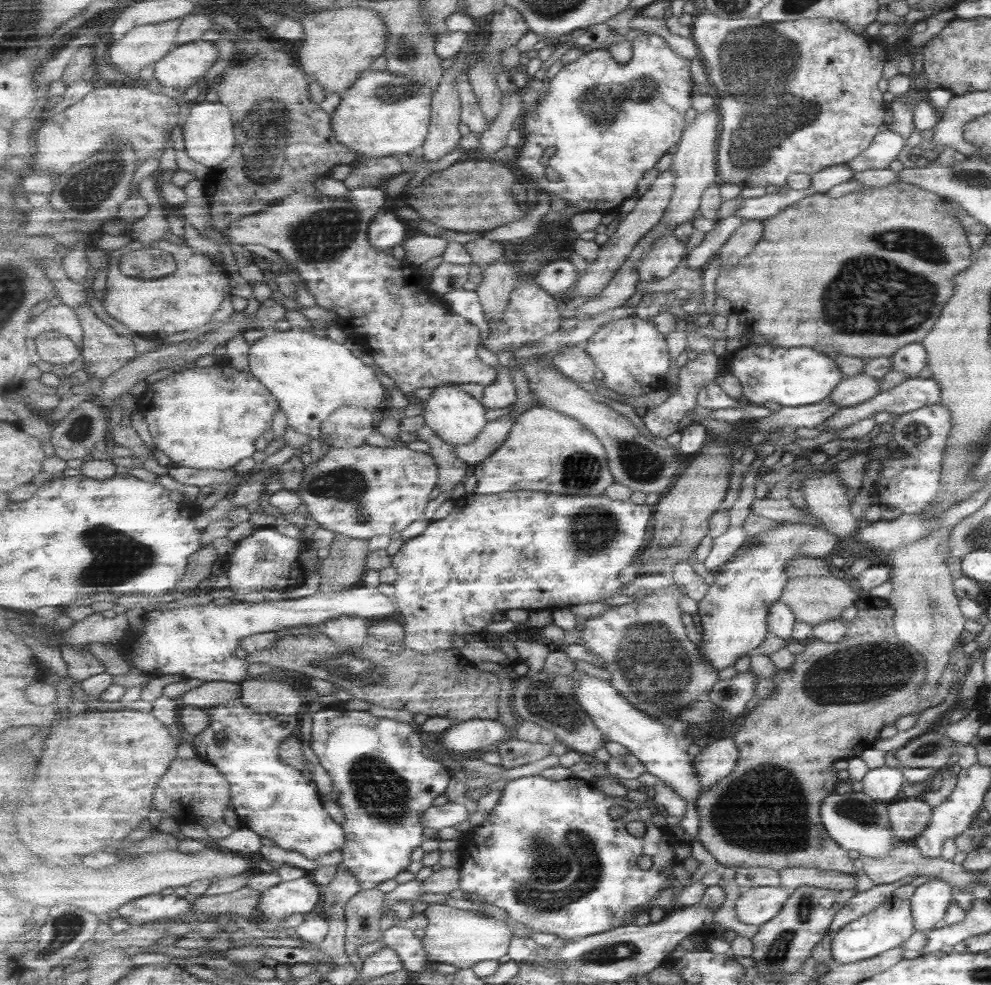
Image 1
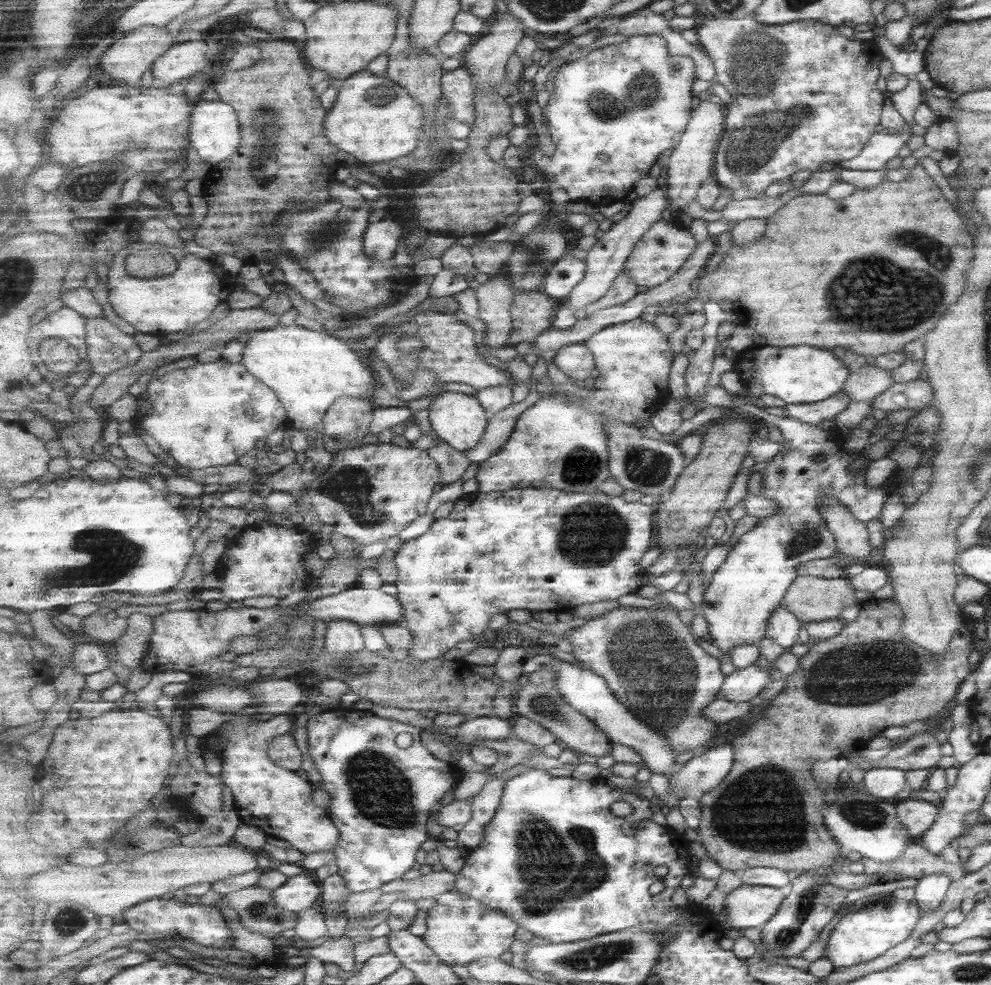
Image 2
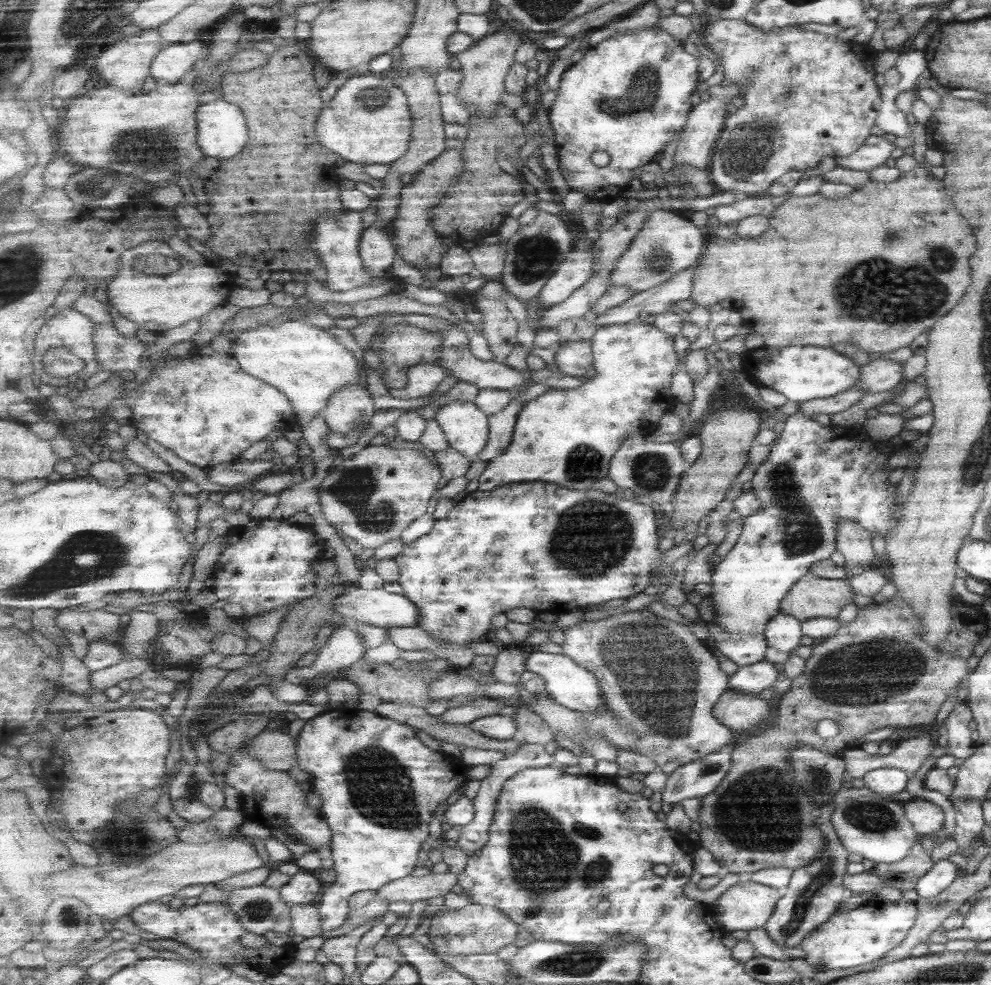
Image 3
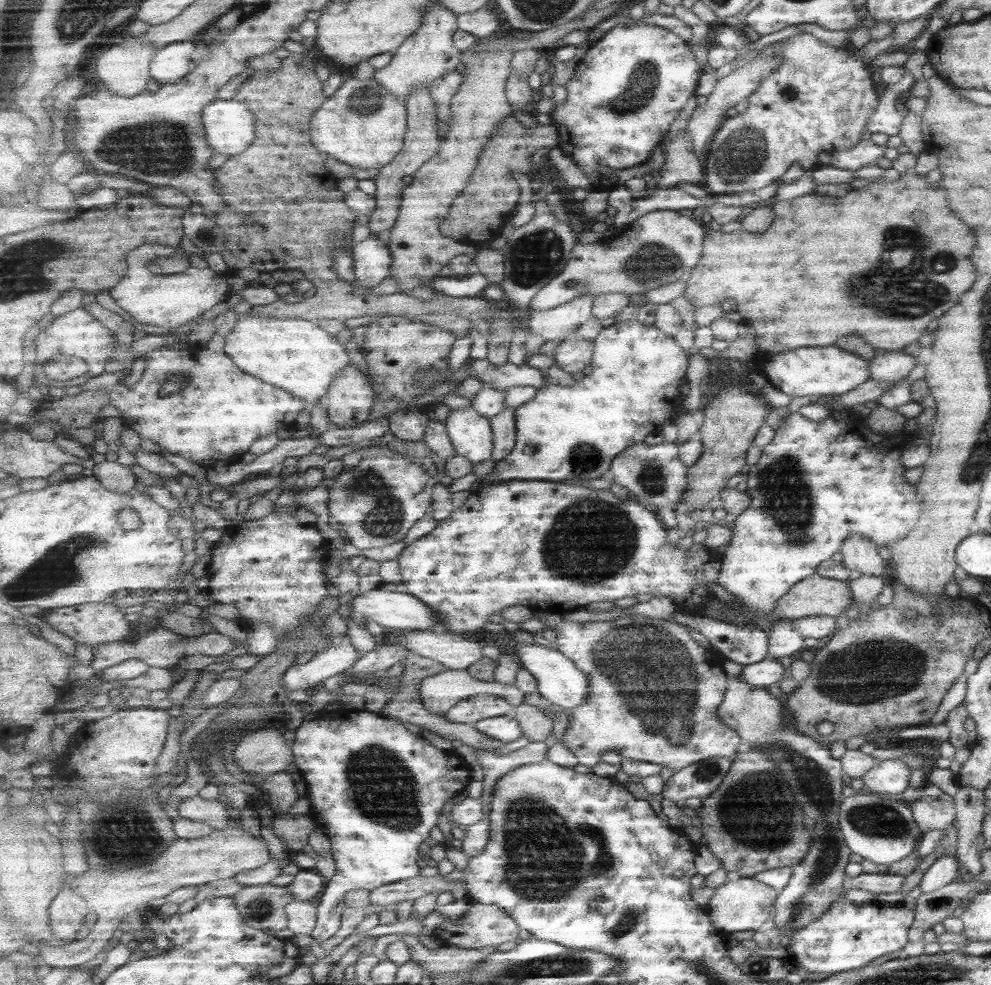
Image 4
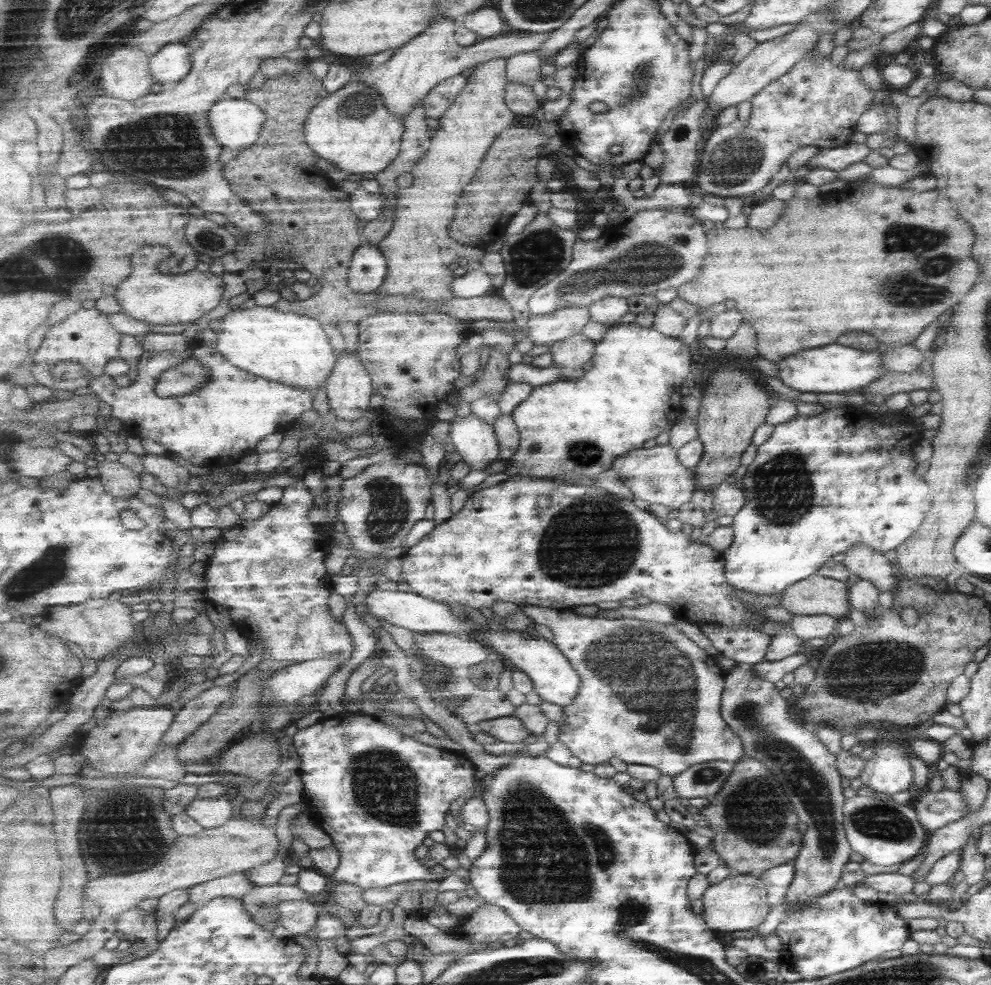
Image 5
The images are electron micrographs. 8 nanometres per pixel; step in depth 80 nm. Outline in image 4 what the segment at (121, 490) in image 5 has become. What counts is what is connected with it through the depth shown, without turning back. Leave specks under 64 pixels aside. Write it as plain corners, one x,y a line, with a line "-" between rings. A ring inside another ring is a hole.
105,461
94,468
94,476
105,489
117,493
129,493
139,482
130,467
121,466
114,461

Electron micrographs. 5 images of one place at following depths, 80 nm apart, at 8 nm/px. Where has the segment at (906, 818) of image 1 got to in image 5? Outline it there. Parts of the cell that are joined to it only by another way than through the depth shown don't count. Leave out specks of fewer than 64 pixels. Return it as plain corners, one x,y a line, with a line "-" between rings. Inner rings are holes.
945,788
938,792
928,790
926,793
917,793
913,808
918,813
922,827
928,831
937,831
968,814
962,794

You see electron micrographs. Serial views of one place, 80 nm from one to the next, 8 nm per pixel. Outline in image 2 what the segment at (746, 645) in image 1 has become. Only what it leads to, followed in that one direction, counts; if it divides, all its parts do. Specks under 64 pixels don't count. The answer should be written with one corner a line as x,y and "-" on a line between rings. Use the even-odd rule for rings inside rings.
764,414
764,420
766,425
776,426
782,436
784,437
785,448
782,448
780,454
777,454
775,458
767,465
761,472
763,482
763,495
767,497
769,500
775,501
777,503
779,512
775,514
775,516
771,516
771,518
763,518
761,519
757,525
739,537
739,540
736,542
736,545
729,552
729,556
727,560
719,566
717,572
708,579
707,590
705,592
705,597
703,603
696,607
695,613
697,615
702,615
706,622
709,624
709,633
707,634
707,638
715,644
718,648
722,650
722,652
730,655
730,648
740,644
757,644
761,642
763,638
766,637
767,627
770,623
770,618
774,615
774,611
778,610
781,605
783,598
787,595
789,588
791,585
795,583
795,579
798,578
800,572
798,568
804,564
804,562
810,562
811,560
819,560
823,558
829,558
831,556
835,556
837,554
837,541
834,538
834,534
830,532
830,528
827,525
827,522
823,516
821,516
821,501
827,497
827,499
837,499
841,505
845,505
845,507
849,508
849,511
855,515
855,517
863,522
865,525
869,524
869,522
873,522
873,520
879,521
881,518
881,512
883,512
883,506
885,506
885,500
887,500
888,493
882,489
871,489
867,486
867,480
865,480
865,474
867,474
867,469
871,462
867,462
867,464
863,464
863,468
857,471
853,471
853,465
855,465
855,461
857,461
857,453
847,453
845,452
845,446
843,446
843,441
845,441
845,437
841,435
840,432
834,432
830,430
823,430
821,426
816,424
807,424
803,421
787,418
787,417
779,417
775,415
-
819,456
823,457
821,462
817,462
815,458
819,458

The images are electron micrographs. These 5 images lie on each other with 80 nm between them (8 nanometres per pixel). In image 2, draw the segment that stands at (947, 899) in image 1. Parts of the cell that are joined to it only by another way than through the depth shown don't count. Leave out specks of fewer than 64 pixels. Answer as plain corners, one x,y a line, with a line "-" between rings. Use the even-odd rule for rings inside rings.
928,874
917,879
913,892
921,915
937,908
951,881
948,876
938,874

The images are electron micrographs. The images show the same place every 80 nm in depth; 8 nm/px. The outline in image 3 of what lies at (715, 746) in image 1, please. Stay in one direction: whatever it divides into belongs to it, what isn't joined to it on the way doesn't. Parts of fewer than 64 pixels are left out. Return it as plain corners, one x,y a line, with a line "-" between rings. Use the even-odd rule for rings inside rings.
725,749
680,765
669,775
661,799
677,804
687,798
703,798
723,782
731,767
732,753

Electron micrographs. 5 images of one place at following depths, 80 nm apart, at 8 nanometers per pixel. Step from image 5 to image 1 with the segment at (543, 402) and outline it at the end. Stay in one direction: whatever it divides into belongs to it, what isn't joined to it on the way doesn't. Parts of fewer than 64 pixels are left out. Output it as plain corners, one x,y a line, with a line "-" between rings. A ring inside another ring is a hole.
630,316
602,326
586,344
586,351
604,373
604,386
625,398
637,398
650,392
667,390
667,372
671,356
663,333
654,321
-
539,404
519,414
509,438
495,454
476,466
475,476
478,484
471,494
491,495
525,490
551,494
573,494
573,496
605,496
605,490
617,482
611,473
607,456
602,440
599,440
597,435
593,434
584,424
576,418

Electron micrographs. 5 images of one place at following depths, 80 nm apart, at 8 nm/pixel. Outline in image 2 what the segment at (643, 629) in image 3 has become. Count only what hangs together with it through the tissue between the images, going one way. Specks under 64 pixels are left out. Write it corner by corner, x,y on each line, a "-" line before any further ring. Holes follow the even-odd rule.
663,600
660,601
661,606
663,607
664,605
662,611
619,607
618,609
614,609
613,611
605,613
599,617
589,619
580,627
572,629
569,636
570,643
572,644
572,654
574,654
574,658
581,662
581,664
585,664
587,668
590,668
593,672
596,672
599,676
605,678
612,693
617,697
617,700
622,702
627,708
630,708
633,711
633,714
635,714
637,718
640,718
645,724
652,726
657,732
661,732
663,739
667,739
667,743
671,745
677,755
685,752
685,750
689,750
689,752
693,752
693,756
699,756
700,754
707,752
708,749
712,747
711,744
714,746
715,742
717,742
719,726
714,720
704,717
702,712
704,712
714,700
718,699
723,683
726,682
726,675
721,672
721,660
710,656
705,650
703,650
703,648
701,648
701,646
699,646
699,642
695,640
695,632
691,632
691,623
685,624
683,620
679,619
675,608
670,605
667,606
667,603

